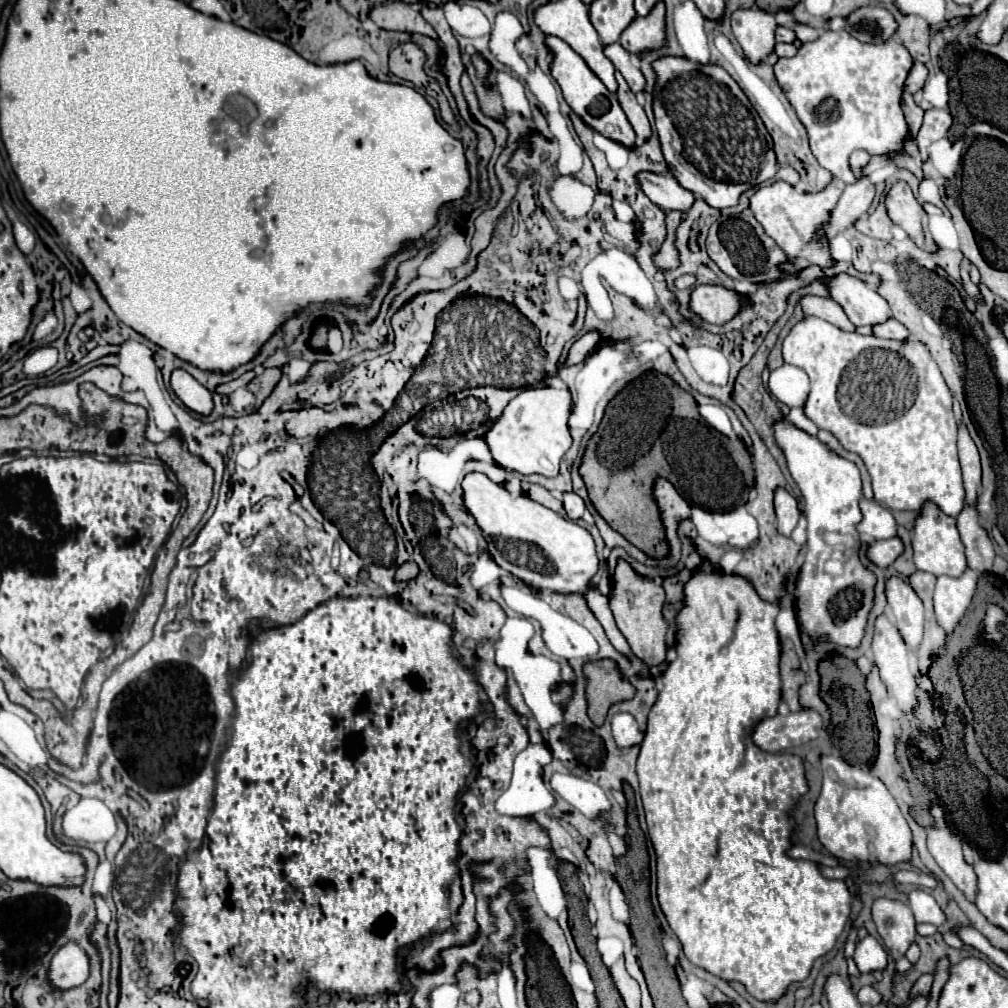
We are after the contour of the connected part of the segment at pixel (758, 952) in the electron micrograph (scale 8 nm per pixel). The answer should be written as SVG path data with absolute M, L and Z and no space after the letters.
M700 558L698 568L692 572L692 578L684 584L684 602L682 608L676 612L674 624L676 624L676 660L672 660L662 674L662 686L656 704L652 706L648 714L648 726L644 732L640 756L638 756L638 778L640 778L640 794L642 804L646 810L646 822L648 822L648 834L656 852L656 876L658 876L658 902L660 908L682 942L684 954L688 960L700 968L706 968L708 972L724 978L724 980L738 980L742 982L748 992L758 1000L776 1000L784 994L786 986L790 982L802 982L814 964L816 958L830 952L840 936L840 932L846 926L846 920L850 916L850 890L842 880L826 880L818 866L810 860L794 860L786 856L786 850L790 848L790 828L792 820L788 818L788 808L794 806L794 800L802 796L808 786L804 778L804 766L798 756L792 754L770 754L762 752L752 744L752 730L756 722L764 716L774 716L778 702L780 702L780 646L778 646L778 634L774 626L774 618L778 614L778 606L764 602L762 608L754 608L752 598L756 598L756 592L744 578L738 574L722 574L720 570L712 568L710 560Z

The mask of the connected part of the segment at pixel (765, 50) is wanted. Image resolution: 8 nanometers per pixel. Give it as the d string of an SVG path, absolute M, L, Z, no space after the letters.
M756 6L732 12L732 32L746 58L754 64L764 60L774 50L776 26L774 16Z

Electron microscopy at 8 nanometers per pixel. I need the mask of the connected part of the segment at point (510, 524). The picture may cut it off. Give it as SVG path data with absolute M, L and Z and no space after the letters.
M470 472L462 480L462 500L464 508L474 516L476 524L482 530L484 540L488 542L488 552L500 568L512 576L528 582L532 588L544 588L550 592L582 592L588 600L590 610L596 614L612 646L620 650L630 662L638 658L632 654L626 638L618 630L610 608L606 606L606 596L598 590L586 590L588 580L598 570L598 558L594 540L588 530L576 522L558 516L550 508L534 502L526 494L512 496L504 486L492 482L482 472Z

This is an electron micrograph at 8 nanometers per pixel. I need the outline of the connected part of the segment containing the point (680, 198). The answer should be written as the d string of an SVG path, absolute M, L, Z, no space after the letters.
M640 172L636 176L636 180L640 182L640 188L644 190L644 194L656 204L660 206L664 212L668 210L680 210L686 212L692 202L694 196L692 192L684 190L672 174L654 174L654 172Z

